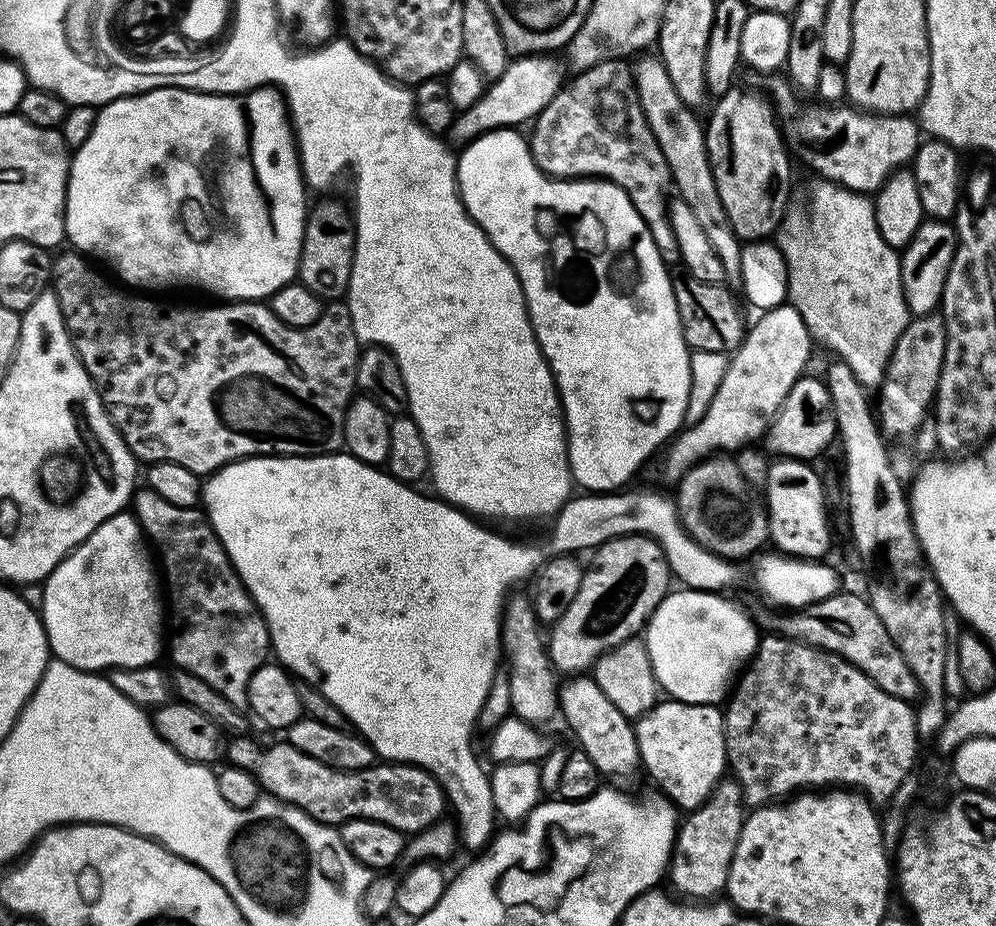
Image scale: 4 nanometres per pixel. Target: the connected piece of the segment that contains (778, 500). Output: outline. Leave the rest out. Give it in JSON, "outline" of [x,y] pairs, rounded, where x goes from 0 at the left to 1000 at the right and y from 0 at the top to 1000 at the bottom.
{"outline":[[[779,495],[772,500],[771,517],[765,528],[765,539],[771,555],[770,582],[775,582],[774,591],[778,595],[798,600],[800,605],[826,606],[835,592],[835,572],[831,568],[831,544],[827,541],[827,523],[816,502],[809,497]]]}

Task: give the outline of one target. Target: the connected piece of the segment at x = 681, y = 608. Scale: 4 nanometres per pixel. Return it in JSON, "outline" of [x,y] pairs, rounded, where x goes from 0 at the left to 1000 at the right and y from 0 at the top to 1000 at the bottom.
{"outline":[[[684,634],[682,638],[672,638],[671,643],[665,646],[645,683],[645,694],[651,699],[655,727],[659,730],[660,740],[666,746],[668,743],[671,746],[668,748],[674,755],[683,756],[687,760],[722,761],[732,751],[737,731],[761,703],[764,692],[762,693],[763,687],[759,684],[759,674],[737,649],[727,645],[730,643],[688,634]]]}

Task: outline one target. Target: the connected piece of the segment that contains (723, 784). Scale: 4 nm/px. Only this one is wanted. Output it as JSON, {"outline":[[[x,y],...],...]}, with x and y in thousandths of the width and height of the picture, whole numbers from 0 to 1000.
{"outline":[[[728,840],[719,848],[709,867],[692,876],[690,881],[691,887],[685,890],[685,906],[673,937],[673,947],[684,969],[711,974],[722,969],[719,967],[722,963],[724,967],[731,957],[731,941],[749,884],[747,855],[738,841]]]}

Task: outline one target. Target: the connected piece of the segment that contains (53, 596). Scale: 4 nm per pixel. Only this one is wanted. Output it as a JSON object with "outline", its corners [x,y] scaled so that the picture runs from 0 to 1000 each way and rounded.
{"outline":[[[126,551],[114,555],[72,596],[42,631],[44,649],[38,652],[48,687],[48,699],[55,712],[63,713],[82,726],[104,728],[109,724],[152,721],[161,708],[161,673],[167,665],[161,662],[161,639],[157,636],[159,622],[153,619],[153,609],[141,584],[143,566]]]}

